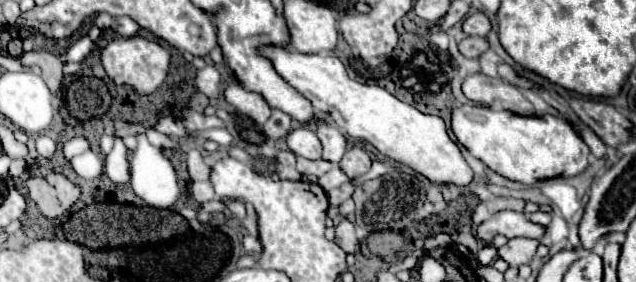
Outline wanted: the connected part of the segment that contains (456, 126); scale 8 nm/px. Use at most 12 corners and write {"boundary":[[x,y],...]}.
{"boundary":[[452,110],[458,144],[528,186],[576,176],[590,148],[558,116]]}

